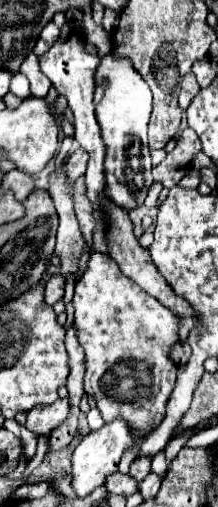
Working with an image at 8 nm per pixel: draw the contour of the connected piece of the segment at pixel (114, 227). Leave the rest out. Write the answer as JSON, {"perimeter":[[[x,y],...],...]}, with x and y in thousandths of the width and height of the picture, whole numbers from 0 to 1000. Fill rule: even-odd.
{"perimeter":[[[495,398],[495,402],[486,402],[486,426],[495,426],[495,442],[505,442],[495,462],[486,462],[495,485],[505,485],[505,509],[532,513],[532,521],[541,521],[550,533],[560,533],[560,540],[587,544],[596,552],[615,552],[651,572],[670,572],[670,576],[697,580],[706,588],[725,588],[725,592],[734,592],[761,607],[780,607],[789,615],[807,615],[807,619],[826,619],[826,623],[881,623],[881,627],[899,627],[899,615],[872,607],[872,600],[862,600],[835,584],[817,588],[817,584],[798,580],[798,572],[780,568],[780,560],[761,556],[761,548],[725,536],[725,529],[716,529],[706,517],[688,513],[679,497],[642,489],[642,481],[633,481],[633,473],[624,473],[624,465],[615,465],[615,458],[606,458],[606,438],[596,438],[587,422],[578,422],[569,414],[541,414],[541,406],[523,406],[523,402]]]}

